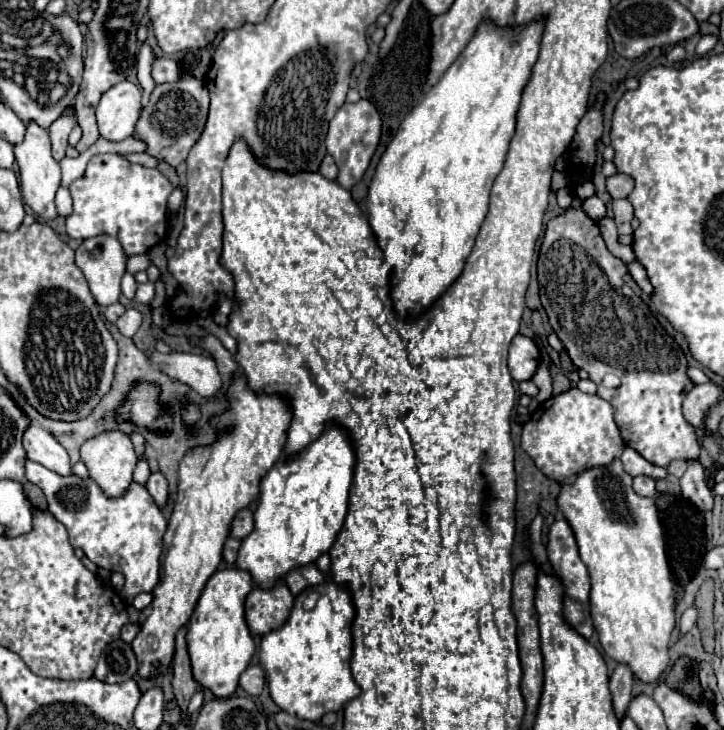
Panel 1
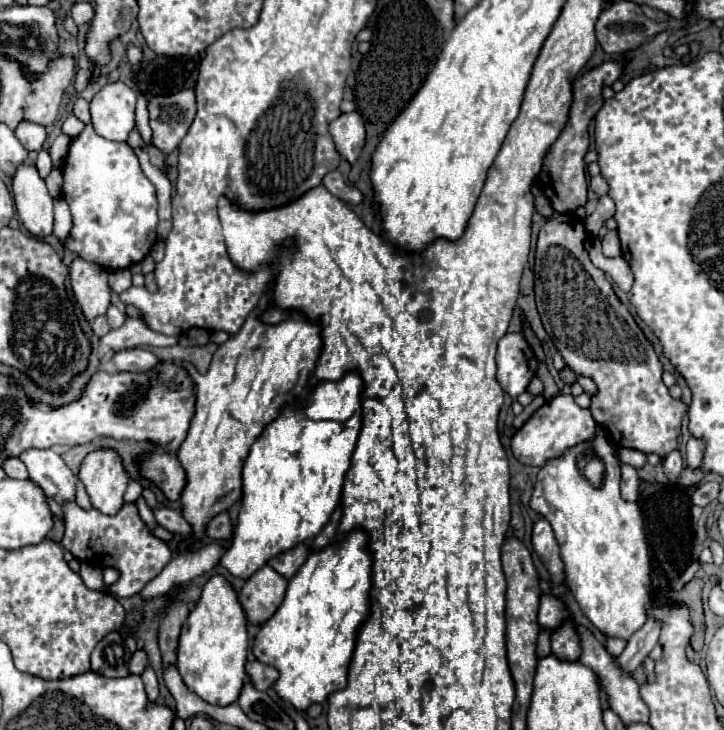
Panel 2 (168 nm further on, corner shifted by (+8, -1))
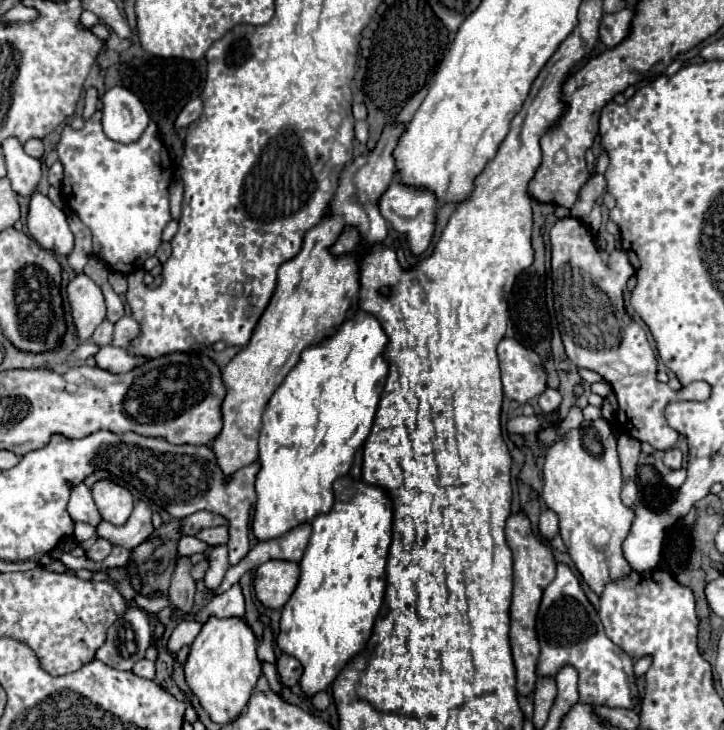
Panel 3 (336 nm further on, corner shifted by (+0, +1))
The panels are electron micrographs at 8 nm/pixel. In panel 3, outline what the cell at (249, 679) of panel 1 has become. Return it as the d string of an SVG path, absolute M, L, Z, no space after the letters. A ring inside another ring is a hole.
M283 654L277 658L277 670L279 670L279 676L281 676L281 682L285 686L295 686L299 684L299 678L303 674L303 666L297 658L289 656L289 654Z

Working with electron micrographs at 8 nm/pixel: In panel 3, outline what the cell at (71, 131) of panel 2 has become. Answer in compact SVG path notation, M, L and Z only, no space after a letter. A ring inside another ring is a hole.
M87 88L87 92L85 92L85 110L83 110L83 118L85 118L85 120L95 112L97 98L99 98L97 88Z

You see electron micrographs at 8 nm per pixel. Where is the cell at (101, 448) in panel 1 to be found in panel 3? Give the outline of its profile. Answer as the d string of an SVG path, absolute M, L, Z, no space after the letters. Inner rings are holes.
M101 480L93 486L93 500L103 516L113 526L123 526L133 512L133 496L127 488Z

